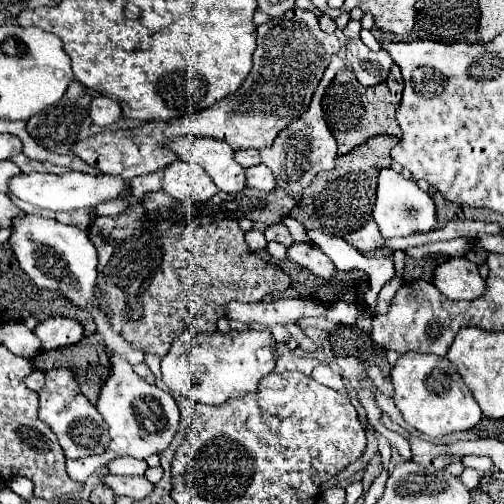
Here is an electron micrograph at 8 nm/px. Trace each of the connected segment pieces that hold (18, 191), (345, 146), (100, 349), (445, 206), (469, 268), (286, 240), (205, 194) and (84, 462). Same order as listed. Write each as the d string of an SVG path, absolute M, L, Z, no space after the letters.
M66 171L60 175L52 175L52 173L20 173L16 177L22 177L16 183L14 195L22 201L28 201L36 207L42 209L50 209L50 211L74 211L74 209L82 209L82 207L96 207L102 201L110 201L116 199L118 193L122 193L128 183L118 177L118 175L86 175L86 173L78 173L78 171Z
M390 71L388 79L384 83L378 83L376 87L368 87L368 89L360 91L360 95L356 95L356 111L352 111L352 115L348 115L348 119L344 119L344 123L340 123L340 127L332 127L332 131L336 131L334 139L338 143L338 155L352 151L354 147L362 145L366 139L370 139L374 135L400 137L402 133L400 133L400 127L396 121L396 109L400 105L400 97L402 97L400 71Z
M100 333L84 337L80 343L74 343L72 347L44 351L32 363L34 369L40 371L50 371L58 367L74 369L82 393L94 405L100 395L100 387L104 387L104 379L108 379L108 371L110 371L106 343Z
M430 187L428 191L432 195L432 199L436 201L436 213L438 213L438 227L444 227L450 219L456 219L462 213L462 207L458 203L452 203L448 199L444 199L440 195L440 191L436 191L434 187Z
M450 257L434 267L432 283L442 295L454 301L476 299L486 289L486 281L476 271L476 265L466 257Z
M278 223L278 225L270 225L270 227L266 227L264 235L266 235L268 241L278 241L278 243L282 243L284 247L292 247L292 243L294 243L294 239L292 239L292 235L290 235L290 231L286 229L284 223Z
M174 161L162 173L162 189L178 201L190 199L204 203L218 193L214 181L198 163Z
M101 454L101 465L97 463L96 459L100 458L100 455L90 455L86 458L83 459L78 459L78 460L71 460L67 459L66 460L66 471L68 475L70 475L71 479L74 479L75 481L78 481L79 483L85 483L86 479L94 473L99 467L103 465L107 465L109 461L106 461L102 458Z

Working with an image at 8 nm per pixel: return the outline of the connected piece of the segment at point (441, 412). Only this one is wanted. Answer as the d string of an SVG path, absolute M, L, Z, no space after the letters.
M412 351L404 353L396 361L390 377L394 385L394 405L402 413L402 419L410 427L434 439L442 439L444 435L456 431L468 431L482 419L480 407L474 401L472 393L460 379L456 367L444 357L412 353Z

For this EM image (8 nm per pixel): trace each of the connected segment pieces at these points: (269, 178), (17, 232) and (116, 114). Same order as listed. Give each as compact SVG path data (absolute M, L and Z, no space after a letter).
M262 163L246 169L246 181L248 181L248 187L260 189L260 191L274 191L274 187L276 187L276 179L274 179L272 171Z
M22 213L12 219L12 235L8 239L20 267L40 289L60 291L74 305L94 313L96 309L96 249L88 241L88 233L74 225L64 225L50 217Z
M102 95L92 97L90 119L92 119L94 125L108 127L110 123L114 123L120 117L122 117L122 109L114 99L108 99L108 97L102 97Z

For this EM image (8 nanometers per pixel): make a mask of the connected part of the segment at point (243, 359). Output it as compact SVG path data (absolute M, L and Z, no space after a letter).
M184 331L162 357L162 381L170 391L204 405L222 405L228 397L256 391L262 377L274 371L278 353L270 331L230 331L230 333L190 333Z

